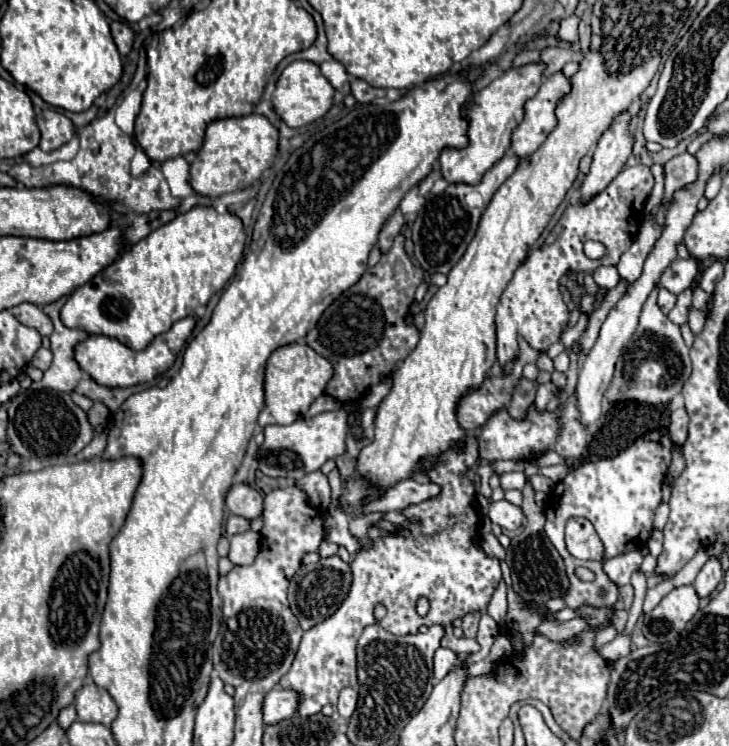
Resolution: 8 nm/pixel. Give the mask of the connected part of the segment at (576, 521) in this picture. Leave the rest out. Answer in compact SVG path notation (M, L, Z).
M571 518L565 530L567 550L579 554L581 560L605 562L605 546L587 518Z

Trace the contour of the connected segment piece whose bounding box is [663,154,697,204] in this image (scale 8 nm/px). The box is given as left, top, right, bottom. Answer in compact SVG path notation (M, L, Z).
M681 154L665 162L665 198L663 202L671 202L671 194L679 190L679 186L685 186L687 182L695 180L697 162L691 154Z

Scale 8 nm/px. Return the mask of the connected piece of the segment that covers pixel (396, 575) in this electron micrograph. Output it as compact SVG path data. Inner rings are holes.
M469 432L469 436L463 438L463 446L445 450L433 468L421 466L419 470L427 474L431 482L441 486L441 494L401 510L407 520L399 524L395 532L373 540L369 548L355 554L351 562L351 586L347 598L333 616L303 632L293 666L281 678L283 688L291 688L301 694L301 716L321 712L325 704L335 706L341 688L359 686L355 648L363 628L375 622L375 604L385 604L387 616L379 624L397 636L417 634L421 624L445 626L469 612L487 608L501 582L501 568L497 558L487 556L483 548L475 544L479 540L481 514L475 502L475 484L465 476L465 472L475 466L477 458L477 438ZM421 596L431 602L431 610L425 618L421 618L415 610L415 602Z

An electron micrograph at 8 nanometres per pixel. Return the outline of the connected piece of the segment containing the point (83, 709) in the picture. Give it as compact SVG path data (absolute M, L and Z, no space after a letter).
M85 684L75 696L75 706L81 722L97 722L103 726L111 726L117 716L117 706L113 698L97 684Z

